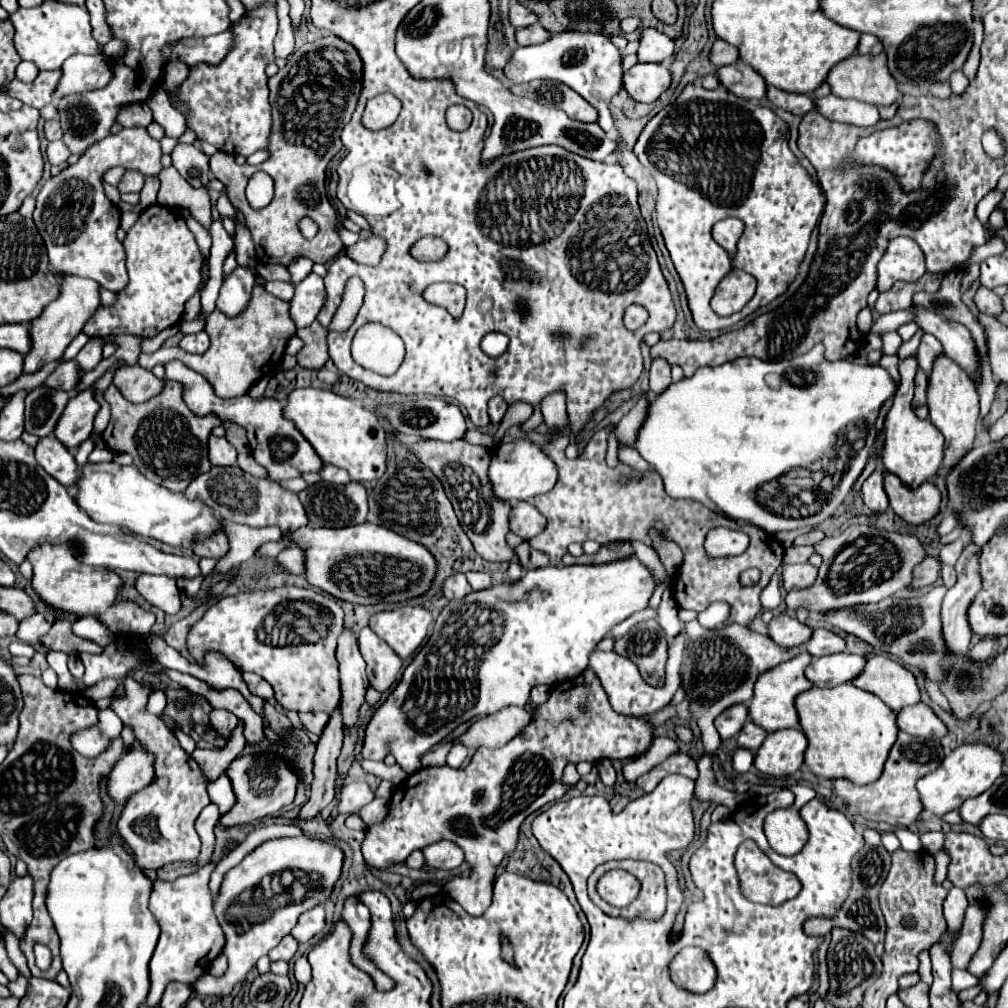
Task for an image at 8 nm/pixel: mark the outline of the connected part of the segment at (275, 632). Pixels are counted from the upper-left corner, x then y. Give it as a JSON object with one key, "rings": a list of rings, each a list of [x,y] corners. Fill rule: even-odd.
{"rings":[[[280,587],[268,591],[238,593],[232,597],[218,599],[204,617],[190,629],[188,649],[200,659],[206,651],[220,651],[240,671],[252,671],[268,681],[274,689],[276,701],[290,711],[326,711],[332,713],[340,705],[340,683],[338,683],[338,661],[336,645],[338,635],[344,631],[344,611],[334,597],[322,595],[314,589]]]}

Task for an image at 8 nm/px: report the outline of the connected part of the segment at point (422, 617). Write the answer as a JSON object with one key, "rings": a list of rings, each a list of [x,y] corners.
{"rings":[[[402,605],[394,611],[376,613],[370,619],[370,629],[378,633],[400,659],[408,659],[426,639],[432,621],[434,617],[428,609]]]}

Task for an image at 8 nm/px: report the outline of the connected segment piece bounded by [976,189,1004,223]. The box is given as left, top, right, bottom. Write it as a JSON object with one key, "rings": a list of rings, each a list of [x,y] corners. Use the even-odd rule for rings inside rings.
{"rings":[[[994,189],[994,191],[990,191],[990,193],[978,203],[976,215],[978,215],[978,219],[980,219],[982,223],[988,223],[988,215],[990,215],[990,213],[994,211],[994,207],[1002,201],[1002,197],[1004,197],[1004,191]]]}

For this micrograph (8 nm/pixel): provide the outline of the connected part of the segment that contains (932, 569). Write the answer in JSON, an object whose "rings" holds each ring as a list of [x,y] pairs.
{"rings":[[[926,557],[922,563],[918,563],[918,567],[914,567],[914,583],[910,583],[910,587],[906,589],[924,589],[928,585],[932,585],[938,579],[938,571],[940,571],[940,561]]]}

